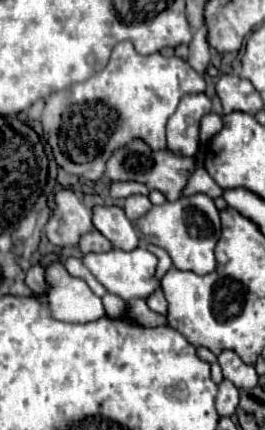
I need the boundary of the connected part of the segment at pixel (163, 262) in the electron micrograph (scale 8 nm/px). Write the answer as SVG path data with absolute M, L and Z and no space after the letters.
M147 243L147 249L149 249L149 251L153 251L153 253L159 257L159 271L157 271L157 275L165 275L165 273L167 273L167 269L173 265L173 263L171 263L171 259L169 259L169 255L167 255L163 249L153 247L153 245L149 245L149 243Z

